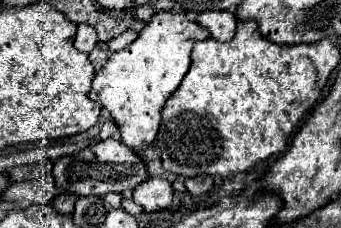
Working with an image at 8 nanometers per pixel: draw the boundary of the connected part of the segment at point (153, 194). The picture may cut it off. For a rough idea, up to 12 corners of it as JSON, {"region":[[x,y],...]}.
{"region":[[150,178],[134,188],[132,200],[146,212],[172,204],[172,184]]}

